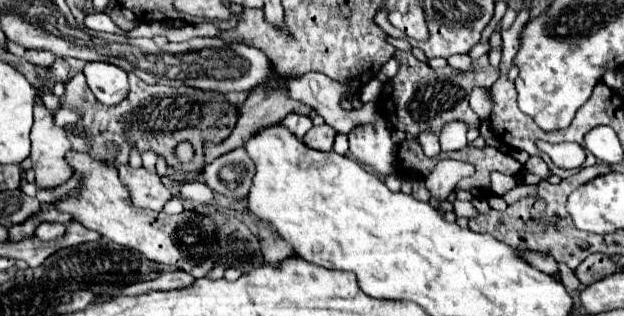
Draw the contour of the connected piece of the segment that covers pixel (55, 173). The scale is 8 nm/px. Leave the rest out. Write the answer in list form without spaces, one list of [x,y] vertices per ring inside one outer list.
[[[35,104],[35,124],[31,130],[31,160],[39,188],[55,188],[71,178],[71,168],[63,160],[71,144],[63,128],[53,126],[53,112]]]

